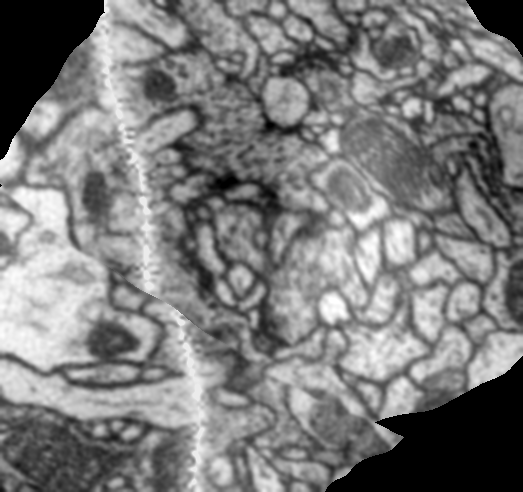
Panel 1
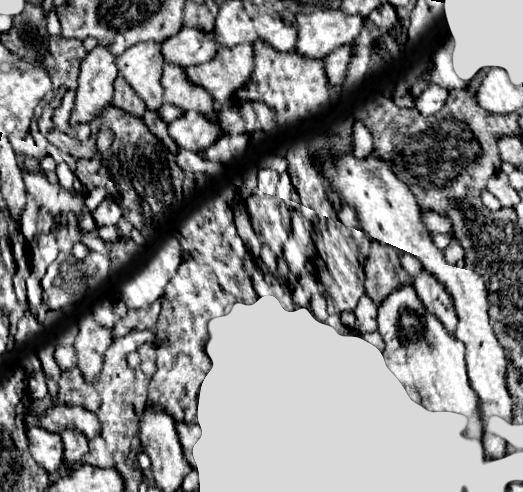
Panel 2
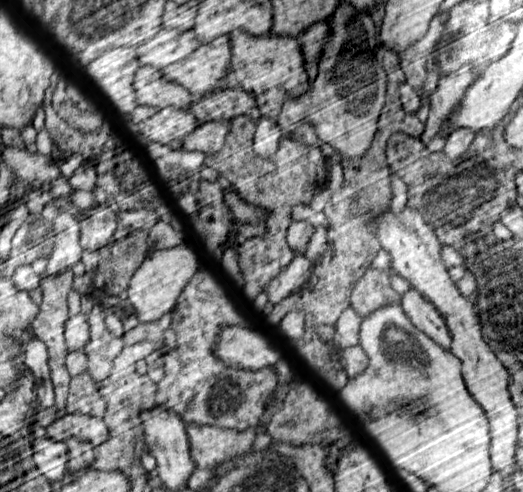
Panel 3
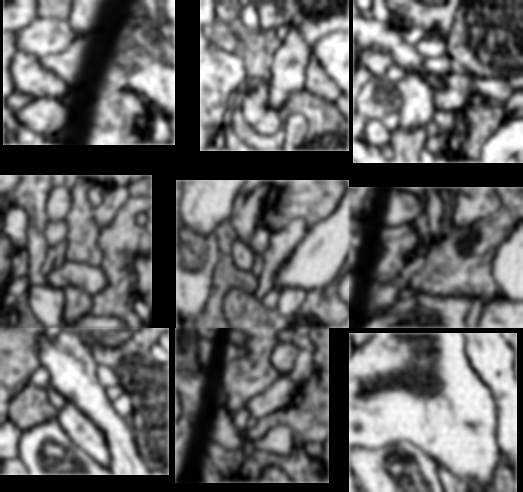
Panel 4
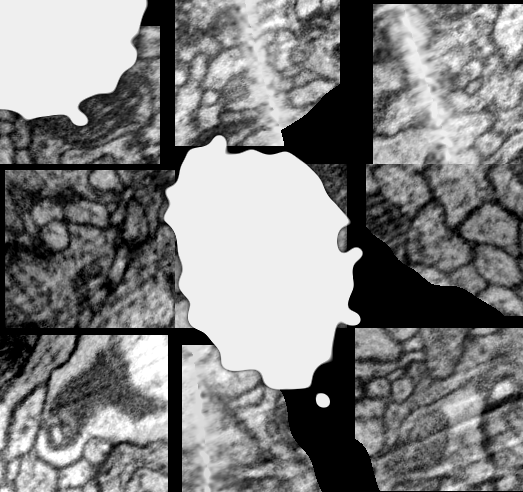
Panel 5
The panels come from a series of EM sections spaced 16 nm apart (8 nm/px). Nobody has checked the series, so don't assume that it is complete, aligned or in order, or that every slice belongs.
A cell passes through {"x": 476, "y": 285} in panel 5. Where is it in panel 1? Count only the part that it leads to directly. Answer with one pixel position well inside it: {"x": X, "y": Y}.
{"x": 476, "y": 327}

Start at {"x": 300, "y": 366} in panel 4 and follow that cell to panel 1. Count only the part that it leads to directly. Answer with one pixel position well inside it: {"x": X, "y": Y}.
{"x": 220, "y": 289}

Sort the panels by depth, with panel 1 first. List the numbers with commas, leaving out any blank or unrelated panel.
1, 2, 3, 4, 5

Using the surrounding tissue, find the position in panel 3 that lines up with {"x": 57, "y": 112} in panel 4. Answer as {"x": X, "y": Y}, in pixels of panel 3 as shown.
{"x": 182, "y": 120}

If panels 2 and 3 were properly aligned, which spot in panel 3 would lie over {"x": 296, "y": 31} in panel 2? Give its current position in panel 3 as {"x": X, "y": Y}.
{"x": 271, "y": 14}

